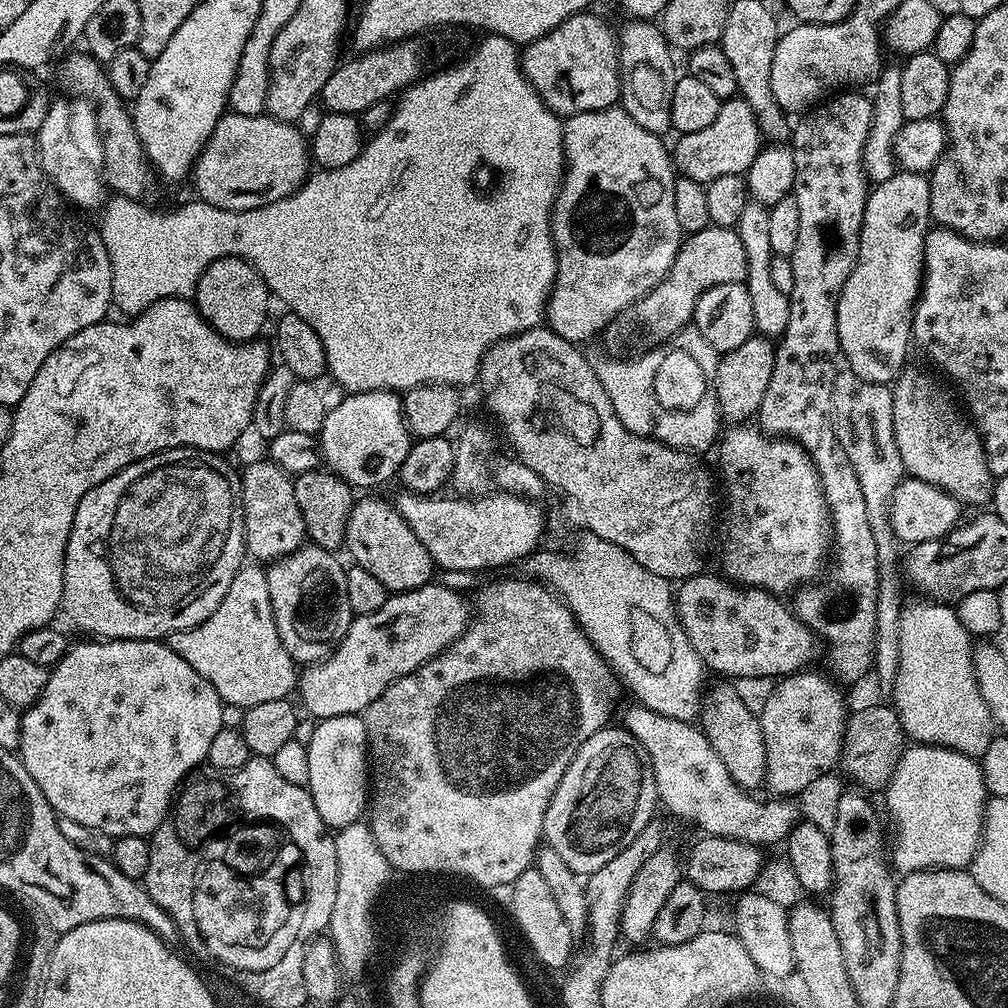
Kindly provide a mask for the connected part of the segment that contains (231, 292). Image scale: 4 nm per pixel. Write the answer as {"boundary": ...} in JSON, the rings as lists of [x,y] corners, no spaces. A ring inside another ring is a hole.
{"boundary":[[[223,256],[204,271],[196,283],[194,303],[202,318],[219,336],[228,340],[247,342],[257,339],[268,316],[270,293],[264,279],[245,260],[236,256]]]}

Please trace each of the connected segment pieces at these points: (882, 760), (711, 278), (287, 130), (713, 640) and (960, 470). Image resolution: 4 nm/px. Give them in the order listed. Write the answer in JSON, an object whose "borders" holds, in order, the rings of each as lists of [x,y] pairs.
{"borders":[[[[882,705],[886,706],[866,706],[858,711],[855,709],[849,715],[845,728],[845,751],[841,755],[841,765],[865,789],[883,789],[891,783],[906,747],[904,727],[896,710],[891,705]]],[[[709,226],[693,232],[681,243],[664,280],[612,321],[612,344],[616,348],[636,348],[632,350],[657,348],[693,323],[692,315],[702,293],[719,284],[738,284],[747,279],[746,246],[742,246],[735,228]]],[[[229,111],[221,116],[214,126],[208,143],[204,145],[204,149],[200,151],[200,157],[196,159],[196,166],[190,173],[190,180],[191,183],[196,183],[195,195],[210,206],[218,206],[222,210],[231,212],[241,212],[261,208],[294,195],[309,175],[310,144],[296,124],[275,120],[267,114],[247,116]]],[[[697,574],[688,577],[679,585],[678,591],[675,593],[674,599],[676,602],[676,612],[680,615],[680,624],[686,630],[686,634],[690,638],[690,642],[694,646],[694,650],[704,661],[709,669],[712,668],[720,676],[737,676],[740,680],[756,680],[759,676],[776,676],[775,678],[783,678],[785,676],[793,675],[801,670],[807,669],[808,664],[816,656],[816,644],[818,645],[818,637],[816,633],[809,630],[798,619],[795,611],[791,607],[788,608],[783,604],[783,599],[777,598],[773,593],[765,592],[763,589],[744,589],[732,583],[731,580],[725,578],[723,575],[715,574],[716,576],[704,576],[705,574]]],[[[911,368],[890,388],[894,438],[905,473],[913,480],[930,482],[930,486],[946,490],[963,505],[987,505],[992,498],[994,477],[988,469],[980,431],[962,411],[961,405],[952,401],[951,394],[930,373]]]]}

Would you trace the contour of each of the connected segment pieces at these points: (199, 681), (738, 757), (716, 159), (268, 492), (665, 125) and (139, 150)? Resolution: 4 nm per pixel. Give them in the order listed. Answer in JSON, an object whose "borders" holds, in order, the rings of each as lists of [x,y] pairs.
{"borders":[[[[107,638],[89,639],[89,644],[73,643],[66,655],[57,664],[52,665],[48,673],[46,690],[31,706],[23,709],[20,718],[20,746],[18,755],[26,766],[30,778],[42,790],[46,802],[60,816],[74,818],[74,822],[82,822],[82,826],[90,826],[94,830],[102,830],[113,838],[122,836],[151,837],[174,803],[178,789],[183,785],[189,772],[196,771],[207,761],[210,742],[214,742],[214,734],[225,727],[224,711],[226,705],[219,694],[190,666],[190,662],[182,662],[174,650],[170,650],[167,643],[158,640],[110,640]]],[[[716,688],[712,692],[712,700],[716,704],[705,703],[702,708],[702,731],[704,736],[714,746],[718,758],[730,770],[730,778],[738,787],[745,790],[756,790],[765,783],[766,770],[766,742],[764,731],[760,725],[760,717],[744,705],[744,700],[732,688]]],[[[742,98],[723,101],[718,110],[718,118],[714,118],[706,130],[689,132],[679,139],[676,152],[674,148],[674,164],[679,175],[689,176],[705,186],[714,178],[722,178],[722,174],[739,176],[747,173],[762,147],[762,133],[754,110]]],[[[263,458],[243,469],[240,493],[244,503],[244,547],[253,561],[281,560],[305,543],[302,510],[298,510],[298,498],[294,498],[292,481],[293,477],[269,458]]],[[[635,18],[618,28],[618,47],[620,50],[620,99],[626,114],[642,126],[642,130],[650,130],[664,134],[672,128],[670,118],[670,98],[672,97],[672,55],[664,33],[655,23]]],[[[69,51],[63,57],[65,60],[61,62],[60,69],[56,72],[56,84],[62,91],[69,92],[64,93],[69,97],[81,96],[82,99],[100,107],[100,113],[95,113],[94,123],[104,150],[102,175],[107,187],[113,193],[131,200],[147,201],[149,199],[147,196],[155,190],[156,184],[158,185],[158,177],[155,171],[150,170],[148,158],[144,155],[144,147],[140,144],[134,127],[133,113],[129,109],[128,112],[124,109],[127,108],[125,101],[121,100],[120,95],[110,86],[105,65],[88,55],[87,51],[79,51]]]]}

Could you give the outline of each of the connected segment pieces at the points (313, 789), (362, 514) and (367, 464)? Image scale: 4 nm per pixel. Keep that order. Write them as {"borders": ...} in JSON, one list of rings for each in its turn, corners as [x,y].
{"borders":[[[[363,715],[335,716],[319,721],[314,730],[314,738],[310,738],[307,746],[310,758],[310,778],[306,787],[314,798],[314,806],[318,806],[318,814],[322,814],[322,822],[332,830],[339,830],[357,823],[363,817],[360,816],[363,812],[365,815],[366,805],[370,800],[370,757]]],[[[357,499],[352,505],[352,513],[346,526],[344,543],[346,552],[349,552],[356,559],[353,561],[359,567],[370,570],[370,574],[374,574],[374,578],[378,578],[378,582],[382,582],[382,586],[386,586],[389,593],[409,592],[415,588],[421,588],[423,584],[427,584],[433,579],[434,565],[428,553],[428,548],[422,546],[422,542],[418,542],[414,530],[410,530],[410,526],[402,518],[400,511],[389,501],[387,504],[384,500]]],[[[395,391],[353,392],[343,398],[345,400],[341,404],[333,403],[329,407],[322,430],[318,433],[323,463],[327,471],[342,477],[353,490],[376,488],[399,473],[402,462],[406,462],[406,454],[410,454],[412,449],[414,437],[404,420],[404,405]]]]}

